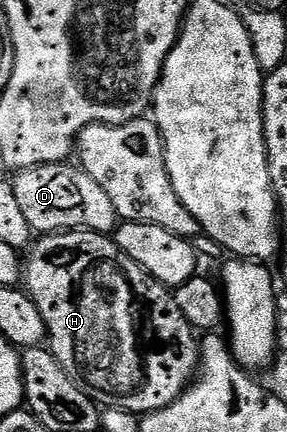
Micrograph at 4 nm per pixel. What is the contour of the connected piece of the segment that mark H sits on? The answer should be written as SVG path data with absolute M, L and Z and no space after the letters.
M62 230L55 234L38 237L32 243L28 254L23 262L23 286L29 297L33 299L34 304L39 308L39 312L45 321L48 349L52 350L53 355L57 357L57 363L69 373L69 377L94 402L105 408L117 406L120 410L127 410L132 414L144 416L167 408L180 394L184 394L189 389L199 373L201 364L201 347L198 335L190 322L183 316L183 312L179 310L174 291L170 287L164 286L162 282L155 281L145 269L139 264L135 264L135 260L131 260L131 256L124 254L110 235L97 234L94 230Z

